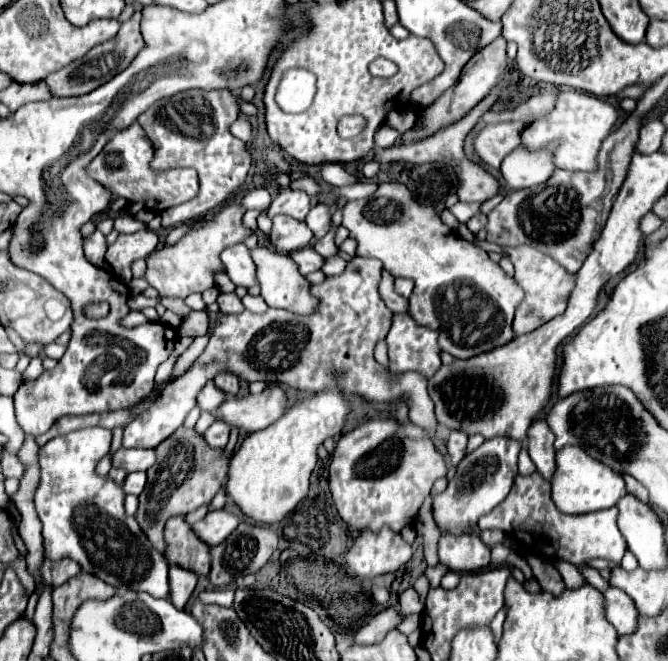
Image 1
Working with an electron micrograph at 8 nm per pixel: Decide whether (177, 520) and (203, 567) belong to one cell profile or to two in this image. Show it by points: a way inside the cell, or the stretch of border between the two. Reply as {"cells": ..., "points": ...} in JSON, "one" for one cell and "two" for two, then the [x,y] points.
{"cells":"one","points":[[186,545]]}

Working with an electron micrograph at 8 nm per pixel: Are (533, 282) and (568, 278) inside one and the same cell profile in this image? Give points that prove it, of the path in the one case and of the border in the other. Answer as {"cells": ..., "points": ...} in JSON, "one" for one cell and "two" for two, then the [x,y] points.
{"cells":"one","points":[[562,288]]}

